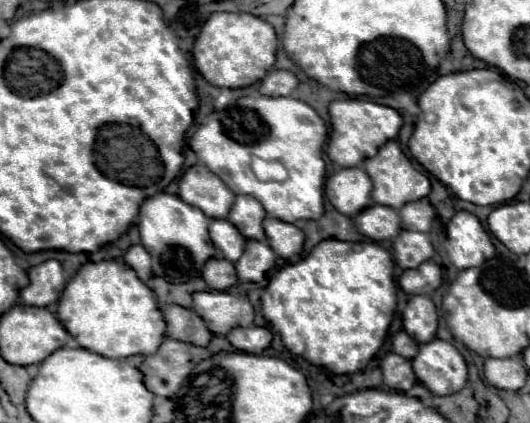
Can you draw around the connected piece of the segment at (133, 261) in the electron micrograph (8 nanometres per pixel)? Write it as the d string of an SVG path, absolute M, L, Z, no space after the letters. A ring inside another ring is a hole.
M137 244L137 246L131 246L127 252L125 252L125 262L137 272L137 276L147 282L149 278L153 278L153 272L151 272L151 256L147 254L147 250Z

